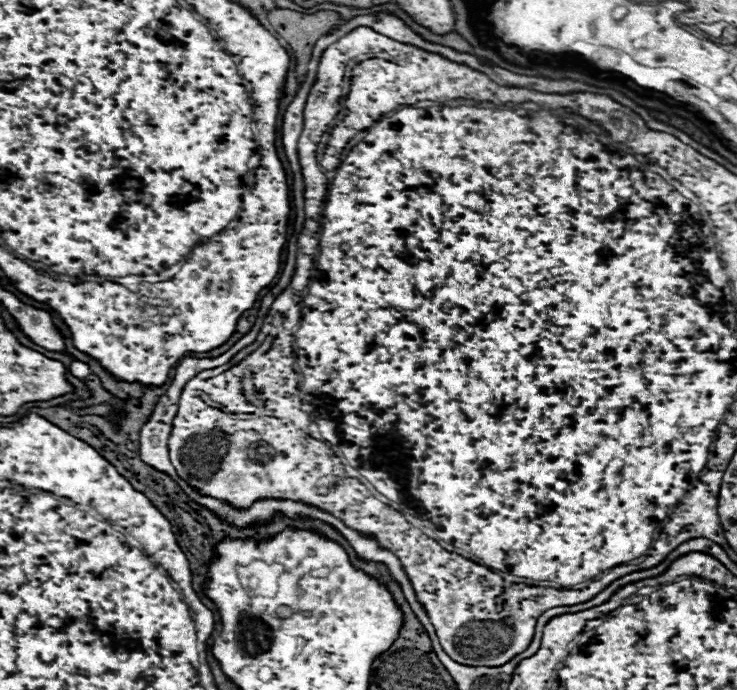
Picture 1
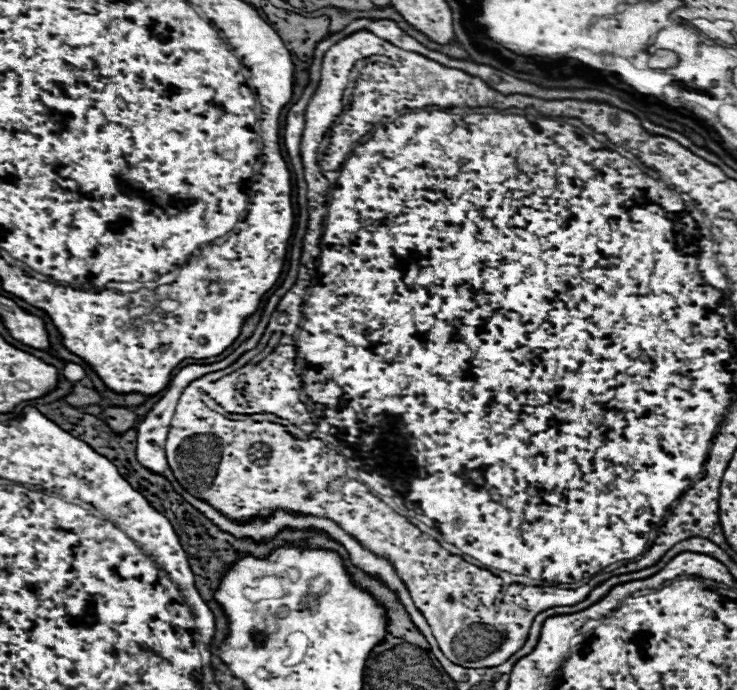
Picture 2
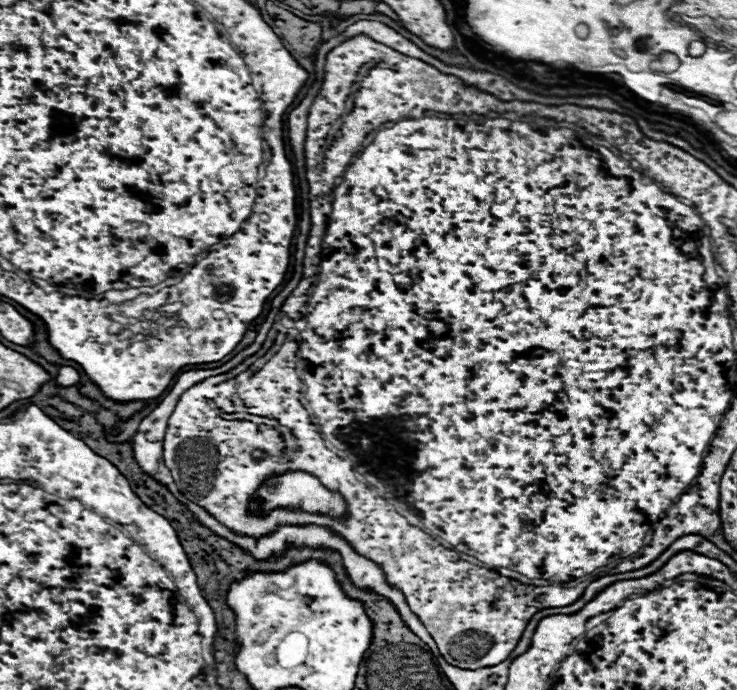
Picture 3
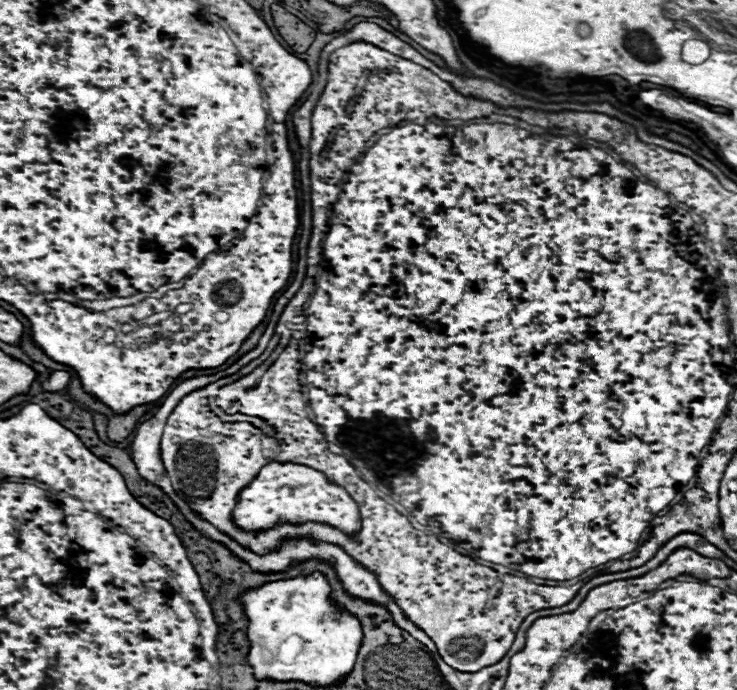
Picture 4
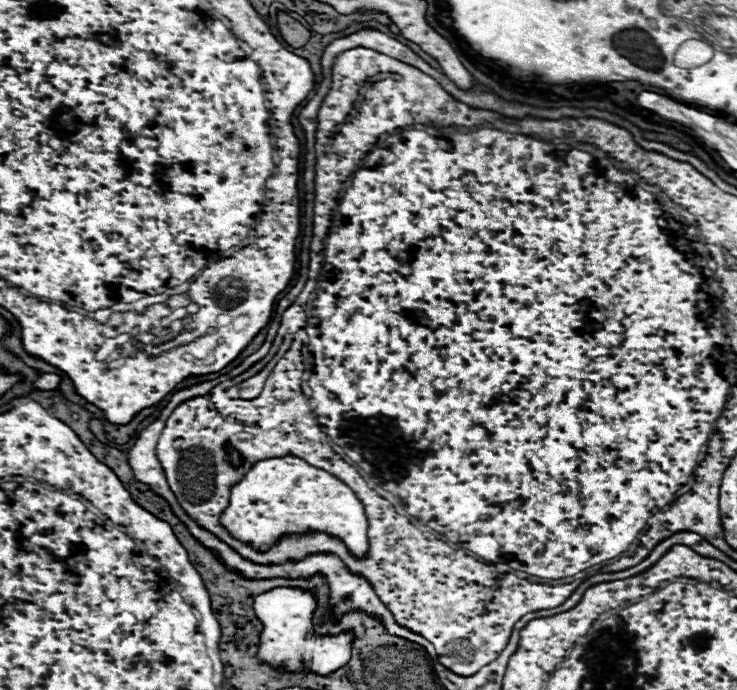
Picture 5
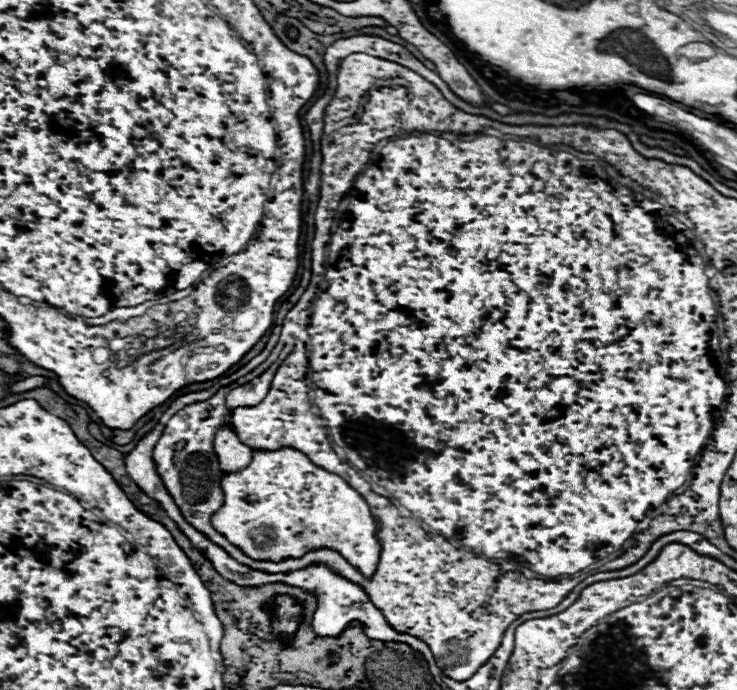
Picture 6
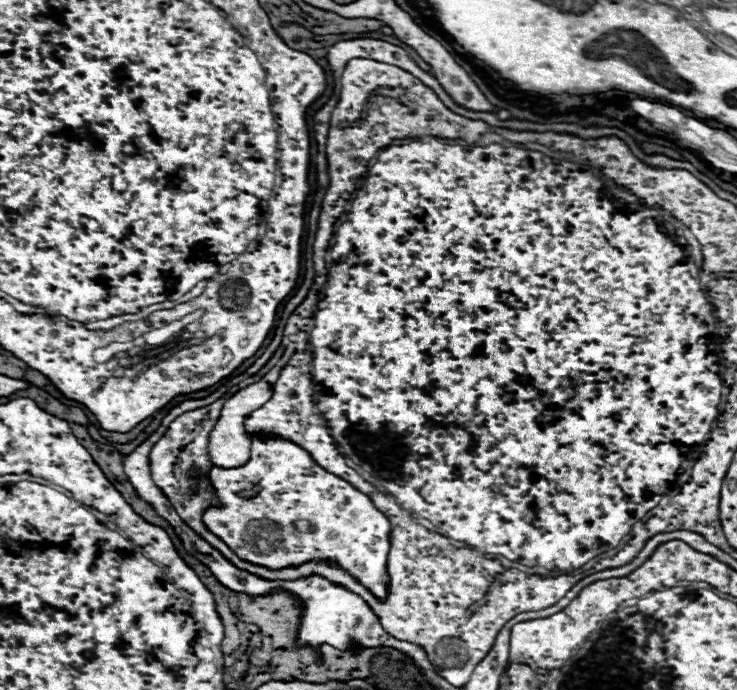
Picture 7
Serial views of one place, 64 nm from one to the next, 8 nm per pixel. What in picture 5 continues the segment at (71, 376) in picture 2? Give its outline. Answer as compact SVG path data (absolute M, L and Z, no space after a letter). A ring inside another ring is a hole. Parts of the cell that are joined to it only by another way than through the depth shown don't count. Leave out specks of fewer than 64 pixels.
M42 374L42 376L38 376L32 384L34 384L34 388L38 388L38 390L52 390L52 388L58 386L58 382L60 382L60 376L58 376L58 374Z

